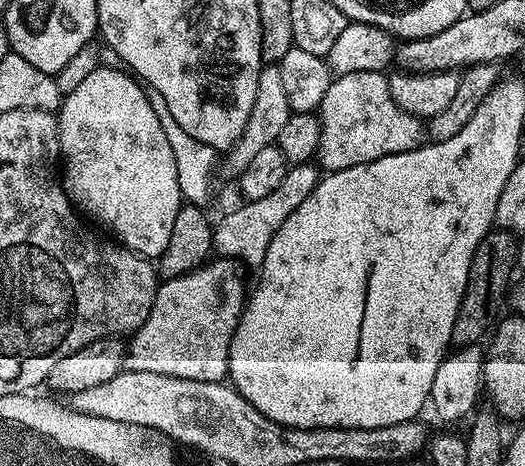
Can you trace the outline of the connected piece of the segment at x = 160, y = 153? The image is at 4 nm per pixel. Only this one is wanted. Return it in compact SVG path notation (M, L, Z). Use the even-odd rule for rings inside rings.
M99 66L85 77L85 81L81 81L81 85L77 85L77 89L73 89L73 93L65 96L57 118L61 182L68 199L92 224L100 223L104 232L112 231L107 233L124 247L145 259L158 260L165 253L165 245L169 245L169 237L173 234L173 221L181 206L181 196L173 150L153 105L149 103L144 84L134 74L119 67Z

